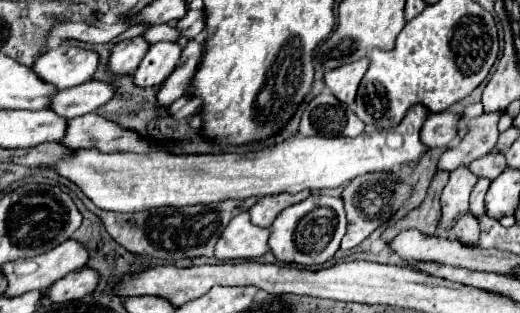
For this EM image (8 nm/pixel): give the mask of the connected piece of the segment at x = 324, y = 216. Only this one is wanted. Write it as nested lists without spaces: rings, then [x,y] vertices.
[[[312,194],[306,200],[282,210],[270,228],[270,250],[286,264],[320,266],[328,262],[340,248],[340,240],[346,234],[346,214],[340,198]]]

